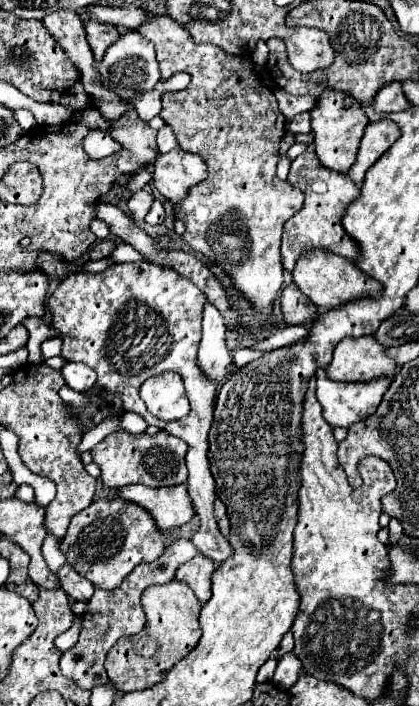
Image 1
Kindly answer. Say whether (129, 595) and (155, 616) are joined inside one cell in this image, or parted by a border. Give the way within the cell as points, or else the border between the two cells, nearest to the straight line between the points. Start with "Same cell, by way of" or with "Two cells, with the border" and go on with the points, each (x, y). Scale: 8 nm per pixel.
Two cells, with the border (110, 650), (119, 639), (135, 636), (146, 625), (145, 612), (141, 603), (143, 593), (149, 587), (167, 584), (175, 579)

